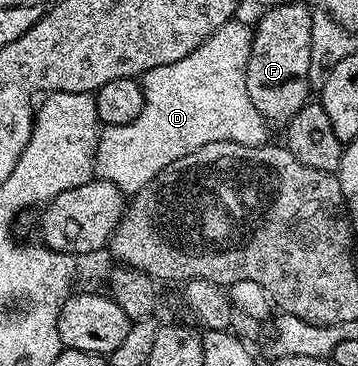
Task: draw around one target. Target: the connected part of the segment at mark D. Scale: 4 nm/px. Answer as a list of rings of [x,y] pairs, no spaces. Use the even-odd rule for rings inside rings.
[[[233,18],[228,24],[218,28],[201,46],[197,46],[197,50],[193,50],[193,54],[185,54],[185,58],[181,58],[177,62],[169,62],[165,66],[157,66],[153,70],[143,73],[141,83],[145,106],[141,110],[141,114],[137,114],[137,118],[133,118],[133,122],[129,122],[125,126],[104,127],[100,131],[97,150],[95,151],[95,171],[98,179],[113,182],[113,186],[117,186],[125,194],[134,194],[140,192],[149,181],[155,179],[157,174],[161,174],[161,170],[165,170],[173,162],[177,162],[177,158],[181,158],[209,142],[241,142],[241,146],[257,146],[258,144],[268,143],[267,128],[269,129],[269,121],[257,110],[257,106],[253,106],[253,102],[249,98],[249,90],[245,86],[245,72],[251,53],[252,35],[253,28],[250,23],[248,25],[242,24],[239,18]]]

